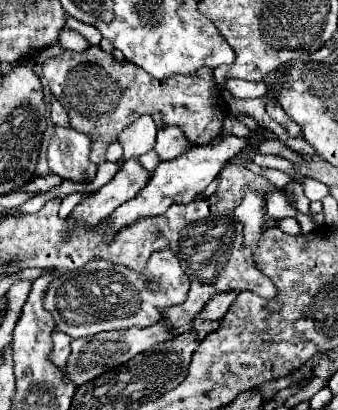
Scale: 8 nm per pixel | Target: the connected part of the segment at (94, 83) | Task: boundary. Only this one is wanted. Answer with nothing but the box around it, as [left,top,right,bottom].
[43,47,225,165]

